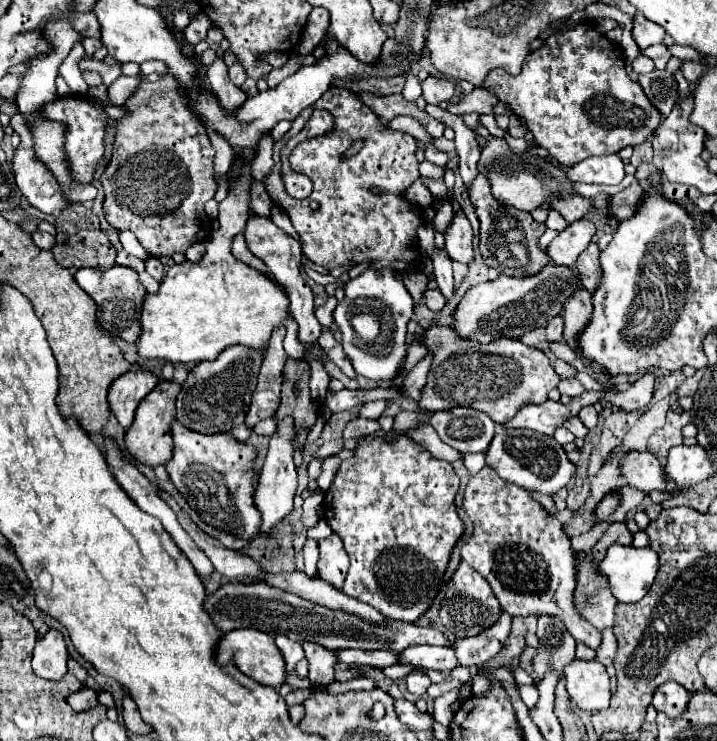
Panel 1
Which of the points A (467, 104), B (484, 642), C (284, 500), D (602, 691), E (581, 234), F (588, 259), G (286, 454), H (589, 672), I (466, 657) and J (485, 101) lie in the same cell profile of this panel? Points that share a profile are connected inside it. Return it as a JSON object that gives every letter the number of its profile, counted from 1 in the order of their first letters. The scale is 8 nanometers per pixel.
{"A":1,"B":2,"C":3,"D":4,"E":5,"F":6,"G":3,"H":4,"I":2,"J":1}

